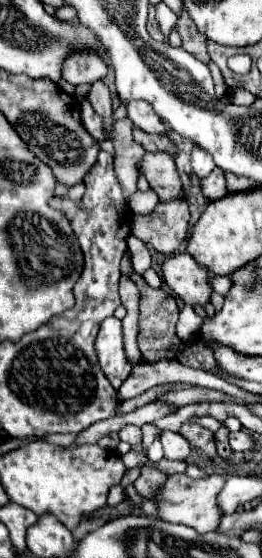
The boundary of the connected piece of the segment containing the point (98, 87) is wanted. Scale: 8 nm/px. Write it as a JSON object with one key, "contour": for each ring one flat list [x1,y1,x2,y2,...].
{"contour":[[95,81,91,85,91,91,87,95,87,101,93,105,95,113,101,115,105,119,105,129,111,129,113,127,113,121,111,121,111,113,113,113,113,107,111,107,111,95,109,95,109,89,103,81]]}

